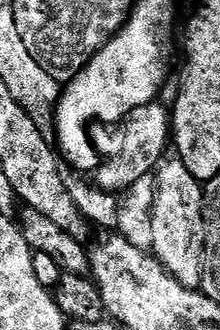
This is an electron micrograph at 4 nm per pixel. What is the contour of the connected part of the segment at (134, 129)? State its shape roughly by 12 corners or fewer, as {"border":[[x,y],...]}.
{"border":[[166,104],[138,107],[94,181],[120,195],[155,174],[170,149]]}

